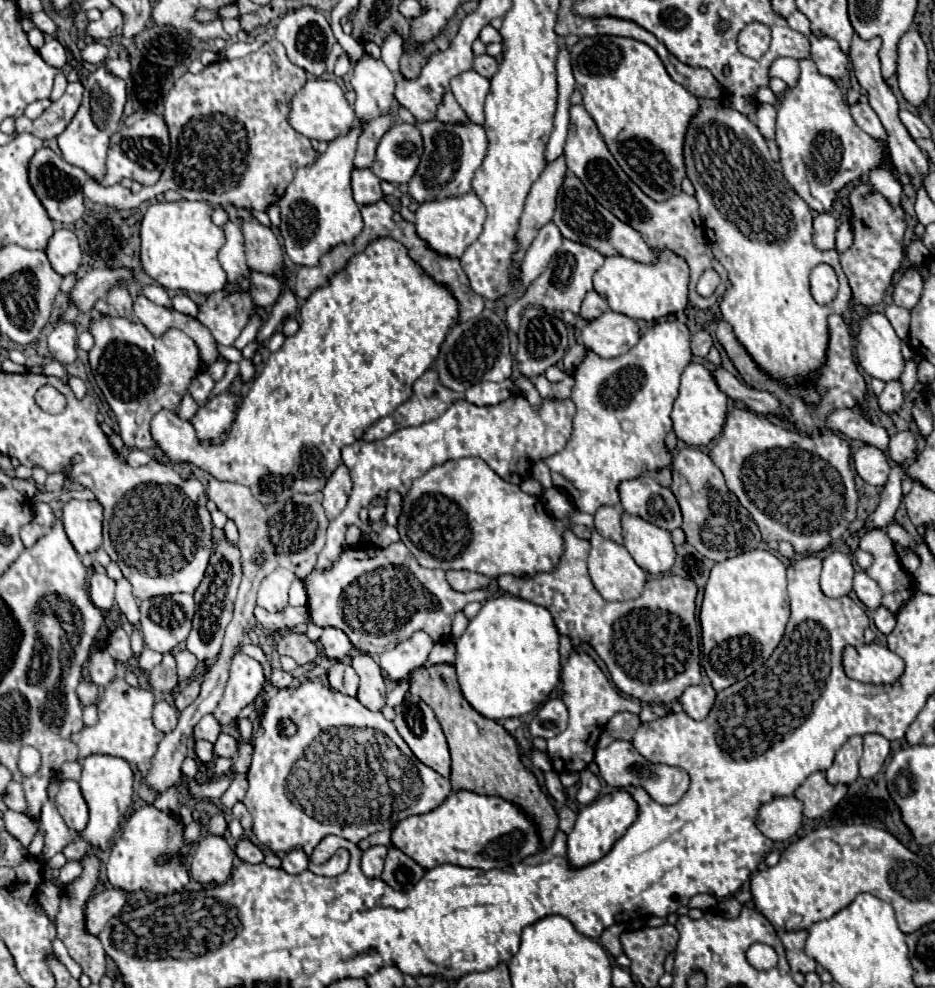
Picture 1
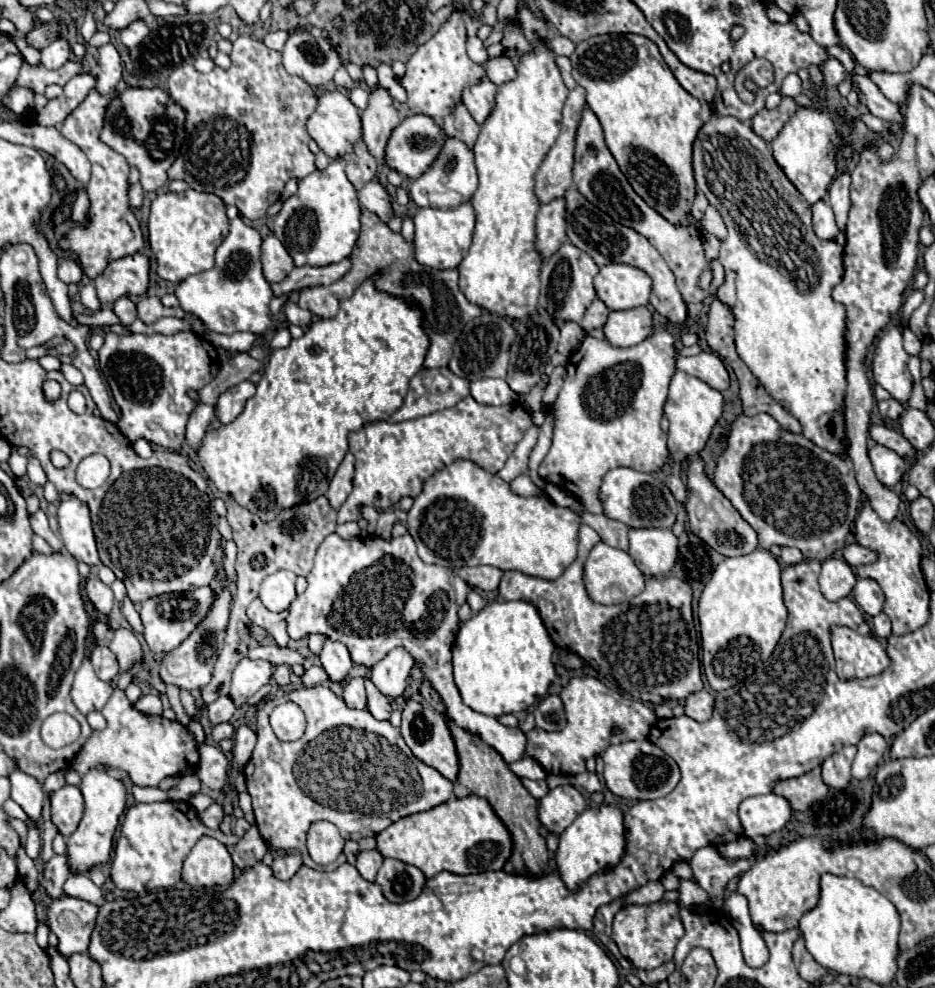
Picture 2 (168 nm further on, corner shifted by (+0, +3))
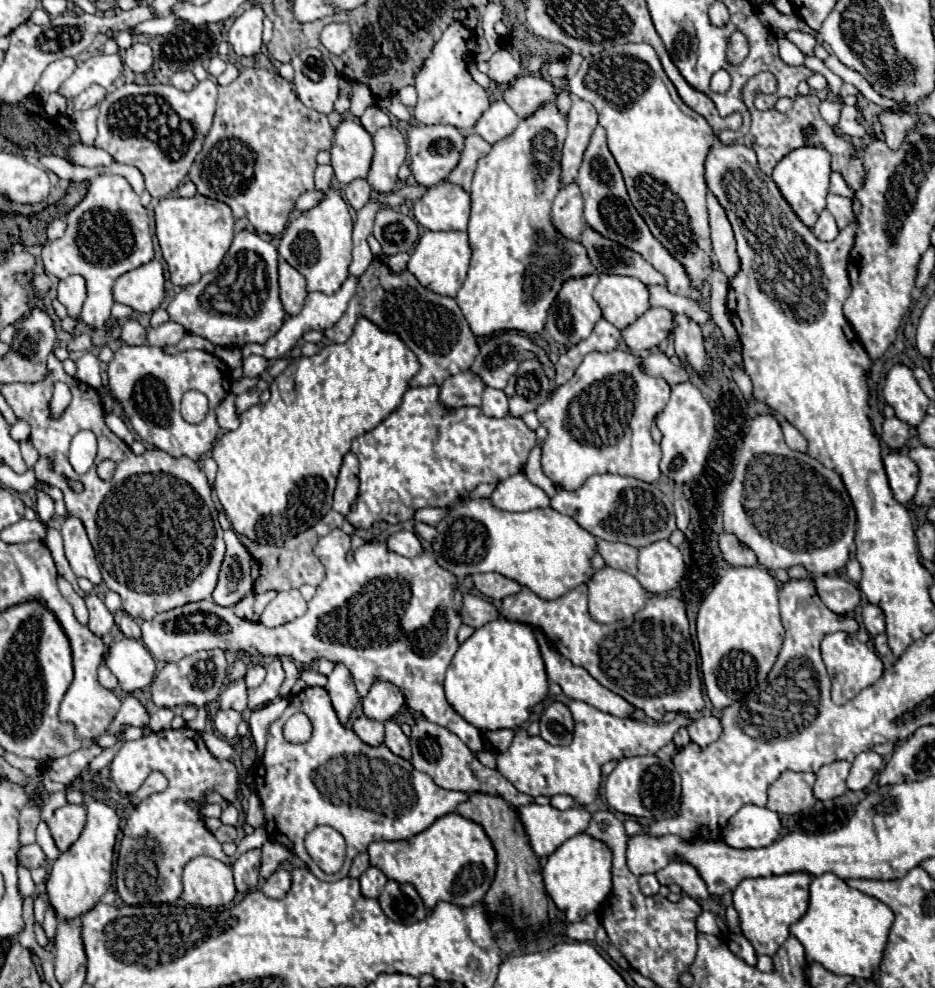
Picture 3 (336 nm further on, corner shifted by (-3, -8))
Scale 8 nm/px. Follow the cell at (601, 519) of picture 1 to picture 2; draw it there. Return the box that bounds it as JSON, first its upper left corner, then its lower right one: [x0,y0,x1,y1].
[582,511,628,551]

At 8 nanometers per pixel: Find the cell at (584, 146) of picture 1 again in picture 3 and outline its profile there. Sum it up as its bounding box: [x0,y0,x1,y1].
[575,126,703,298]

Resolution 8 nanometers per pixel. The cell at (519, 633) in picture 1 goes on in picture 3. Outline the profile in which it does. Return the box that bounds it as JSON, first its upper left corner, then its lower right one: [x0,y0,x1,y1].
[445,618,547,730]

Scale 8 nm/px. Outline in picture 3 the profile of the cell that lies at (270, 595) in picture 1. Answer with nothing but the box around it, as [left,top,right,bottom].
[261,590,307,628]

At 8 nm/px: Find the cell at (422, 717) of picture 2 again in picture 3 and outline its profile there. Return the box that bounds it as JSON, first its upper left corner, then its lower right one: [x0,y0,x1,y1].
[411,718,533,806]

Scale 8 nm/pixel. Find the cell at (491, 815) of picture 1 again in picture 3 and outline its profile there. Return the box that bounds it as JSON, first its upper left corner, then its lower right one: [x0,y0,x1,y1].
[367,814,495,910]

